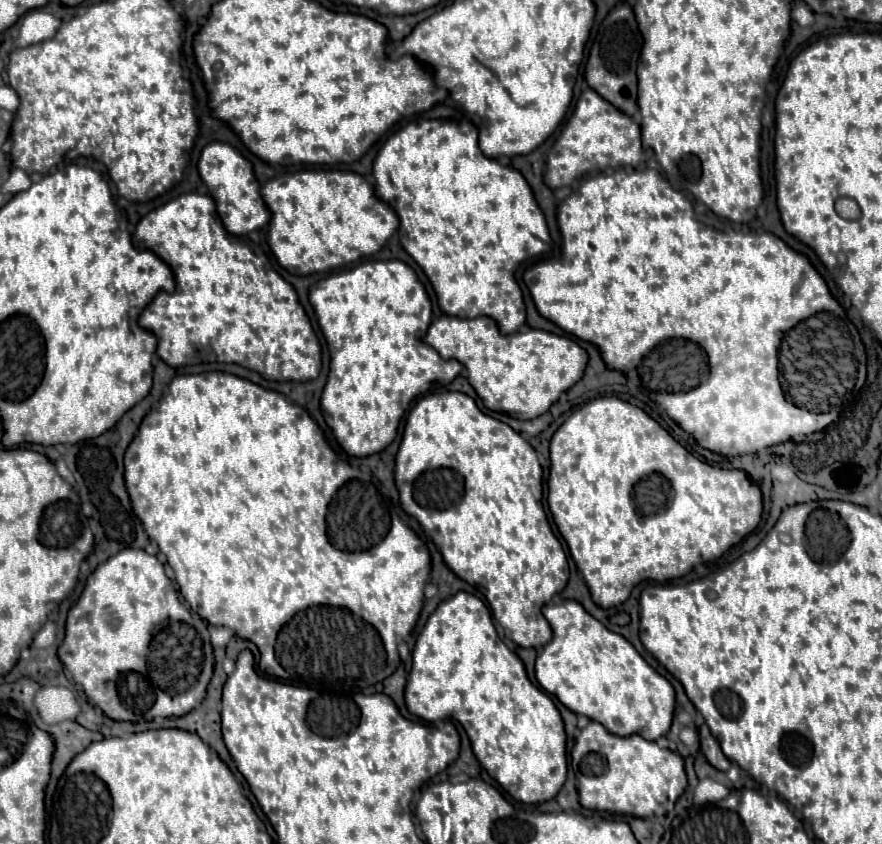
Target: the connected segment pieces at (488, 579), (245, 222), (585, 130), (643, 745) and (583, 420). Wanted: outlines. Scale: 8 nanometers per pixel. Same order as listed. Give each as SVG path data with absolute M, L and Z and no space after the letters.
M445 391L445 393L437 393L437 395L427 395L427 397L421 397L407 415L403 439L401 439L401 445L399 445L399 453L395 457L395 483L397 483L397 489L399 489L399 499L401 499L403 509L409 515L413 515L421 523L425 533L435 541L435 545L439 547L447 567L457 577L461 577L463 581L475 585L485 595L485 599L489 601L489 605L493 609L493 615L495 615L497 623L503 627L505 635L521 647L543 647L545 643L549 643L551 637L553 637L553 631L551 631L547 619L543 617L541 607L555 595L557 589L563 589L567 585L569 563L567 563L567 555L565 555L559 539L555 537L555 533L553 533L553 529L547 521L547 513L543 509L543 467L539 465L535 449L517 431L513 431L507 423L497 421L491 415L485 415L477 407L473 397L469 397L465 393L459 393L459 391Z
M209 143L199 159L199 175L207 183L209 193L219 205L219 213L229 233L247 235L269 223L271 213L259 193L259 181L253 173L253 165L229 143Z
M587 89L581 93L571 119L565 123L555 147L549 153L545 183L551 189L557 189L571 185L577 177L593 169L605 171L607 167L619 167L625 163L635 167L653 155L641 147L641 127L629 115L605 101L597 91Z
M591 721L577 737L571 751L571 763L577 777L579 801L587 809L645 819L669 811L687 787L685 763L679 753L663 749L641 735L613 735L597 721Z
M599 397L595 401L585 403L581 409L577 409L553 435L551 439L551 469L549 469L549 509L553 513L553 519L563 535L563 539L569 545L569 553L575 559L579 571L583 573L591 597L601 607L615 607L621 605L633 591L635 585L641 581L653 579L653 581L667 581L675 577L687 575L695 565L703 561L719 559L729 547L737 545L745 535L749 535L761 521L763 513L763 495L759 485L741 469L721 469L713 467L695 455L691 455L683 445L679 445L653 417L649 417L641 407L631 405L629 401L623 401L619 397Z

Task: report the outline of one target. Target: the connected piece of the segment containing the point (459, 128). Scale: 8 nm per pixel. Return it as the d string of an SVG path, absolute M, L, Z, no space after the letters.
M419 119L415 123L409 123L407 127L403 127L401 131L397 131L395 135L391 135L387 139L387 143L383 145L383 149L379 151L375 163L373 163L373 177L375 177L375 193L379 199L383 199L385 203L389 203L397 215L399 215L399 239L403 249L419 263L419 267L425 271L425 275L429 277L435 293L439 295L439 307L455 317L479 317L479 315L487 315L493 317L501 329L501 333L515 333L521 325L525 325L525 301L523 301L523 289L519 287L515 273L521 267L521 261L539 257L543 253L547 253L551 249L551 235L549 235L549 227L545 221L543 211L539 209L535 195L529 187L529 183L525 181L525 177L513 169L513 167L503 167L497 159L489 159L483 155L483 151L479 149L477 143L477 127L473 125L473 121L469 119L461 119L461 121L445 121L445 119Z

